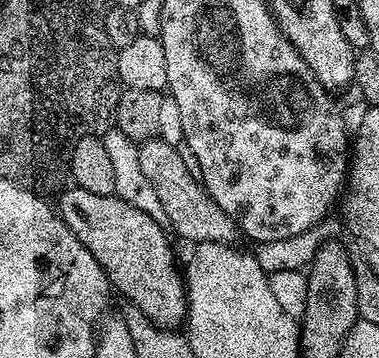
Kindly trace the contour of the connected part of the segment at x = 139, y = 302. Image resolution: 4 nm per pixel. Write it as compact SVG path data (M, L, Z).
M78 187L70 188L64 188L58 194L60 197L57 212L71 228L73 235L77 235L81 243L85 243L93 259L101 263L107 280L111 282L112 290L116 294L124 293L126 300L135 304L154 325L159 325L162 329L178 330L187 320L187 287L180 266L179 269L175 266L175 253L167 242L168 230L156 218L145 215L145 211L137 211L137 207L125 203L117 195L106 197L93 195L93 191Z

